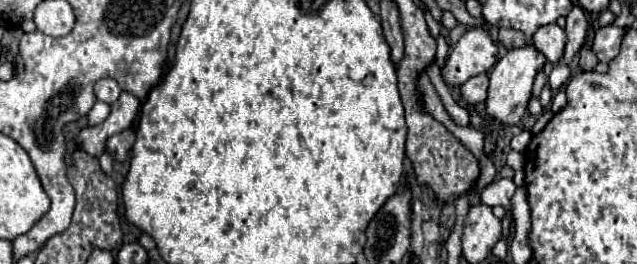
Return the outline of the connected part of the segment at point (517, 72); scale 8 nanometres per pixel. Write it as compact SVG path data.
M525 45L521 49L507 51L505 57L499 59L499 63L489 73L489 91L487 91L487 99L485 99L487 115L493 121L503 123L503 125L519 123L519 119L527 111L527 101L531 97L531 87L533 87L535 75L539 71L539 67L543 67L543 65L545 65L545 57L535 47Z

